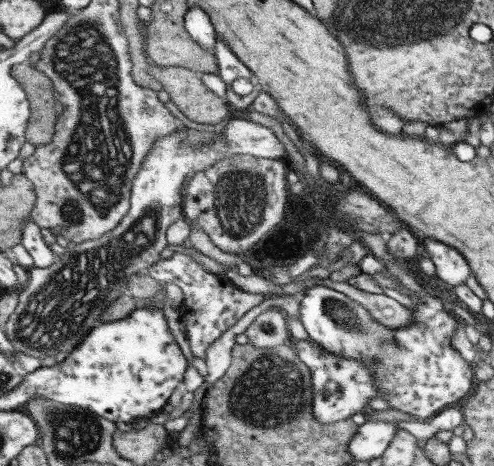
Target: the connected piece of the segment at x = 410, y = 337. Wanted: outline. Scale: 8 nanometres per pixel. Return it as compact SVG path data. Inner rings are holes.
M313 286L306 289L301 299L300 320L305 328L306 335L322 346L324 350L344 356L356 358L370 366L372 376L378 390L382 392L382 399L386 400L390 408L412 415L414 420L426 421L434 414L446 408L446 405L462 399L472 387L471 363L466 363L458 351L450 347L450 334L463 323L449 310L445 311L440 299L431 296L418 296L419 302L410 310L412 323L402 329L388 329L376 323L370 313L359 303L323 286Z

